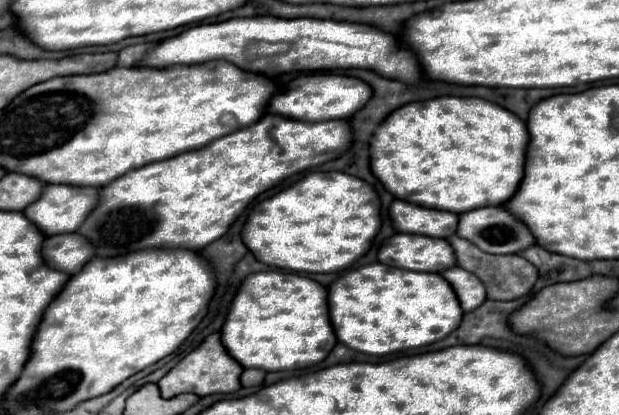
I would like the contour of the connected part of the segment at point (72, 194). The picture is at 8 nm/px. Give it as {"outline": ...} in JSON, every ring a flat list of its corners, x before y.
{"outline":[[48,185,44,187,40,199,24,209,24,215,44,233,44,235,58,235,58,233,72,233,76,231,82,221,96,209,98,205,98,187,74,187,74,185]]}

